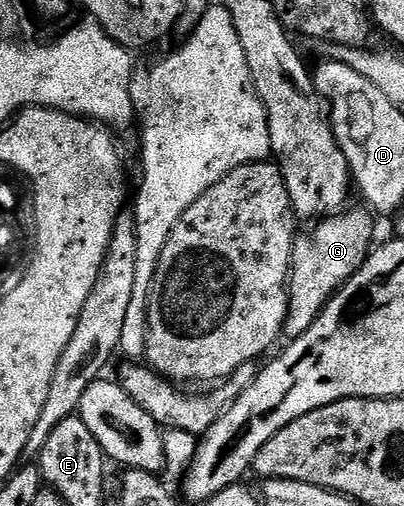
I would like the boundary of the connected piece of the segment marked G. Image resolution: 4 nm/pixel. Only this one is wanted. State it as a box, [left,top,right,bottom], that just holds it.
[287,207,375,337]

